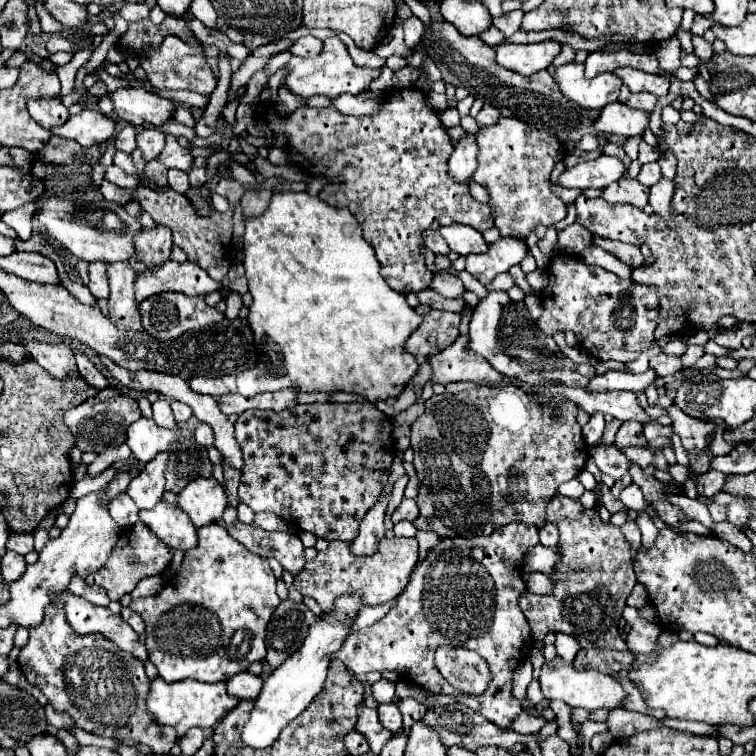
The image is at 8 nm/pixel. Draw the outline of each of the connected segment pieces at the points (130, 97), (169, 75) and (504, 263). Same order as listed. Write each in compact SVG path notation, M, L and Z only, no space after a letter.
M119 88L113 92L107 92L121 120L131 122L135 126L141 126L141 124L159 126L171 118L171 112L175 106L171 100L165 100L157 94L151 94L153 98L149 100L147 94L151 92L143 88Z
M165 36L159 52L155 52L155 56L147 56L147 62L149 66L141 68L147 72L149 82L157 90L193 90L205 96L215 90L215 78L211 76L211 68L207 68L207 62L203 60L203 48L191 48L177 36Z
M499 238L489 244L485 254L467 256L467 272L473 274L481 284L489 284L497 274L507 272L513 264L519 264L527 254L525 240L519 238Z

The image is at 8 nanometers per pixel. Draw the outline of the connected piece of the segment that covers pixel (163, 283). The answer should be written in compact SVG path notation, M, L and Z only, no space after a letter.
M165 260L155 268L147 268L145 272L137 274L137 280L135 280L137 302L143 302L145 298L167 290L185 292L187 296L199 296L199 294L205 296L219 288L221 288L221 282L211 280L211 276L195 262L181 264L175 260Z

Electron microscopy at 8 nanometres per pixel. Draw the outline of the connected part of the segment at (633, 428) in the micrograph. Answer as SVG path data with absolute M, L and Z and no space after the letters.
M625 422L619 428L613 446L619 448L619 450L631 448L631 446L639 446L639 448L647 446L647 438L643 436L643 424L639 424L639 422Z

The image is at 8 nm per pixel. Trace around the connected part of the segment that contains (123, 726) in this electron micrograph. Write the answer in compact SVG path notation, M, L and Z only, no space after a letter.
M47 604L45 618L39 626L29 628L29 642L21 648L17 664L27 682L37 686L55 712L65 712L73 722L97 736L131 738L147 744L155 754L169 754L177 742L171 728L153 724L145 708L151 680L143 670L143 662L111 644L105 636L79 636L67 624L63 608Z

